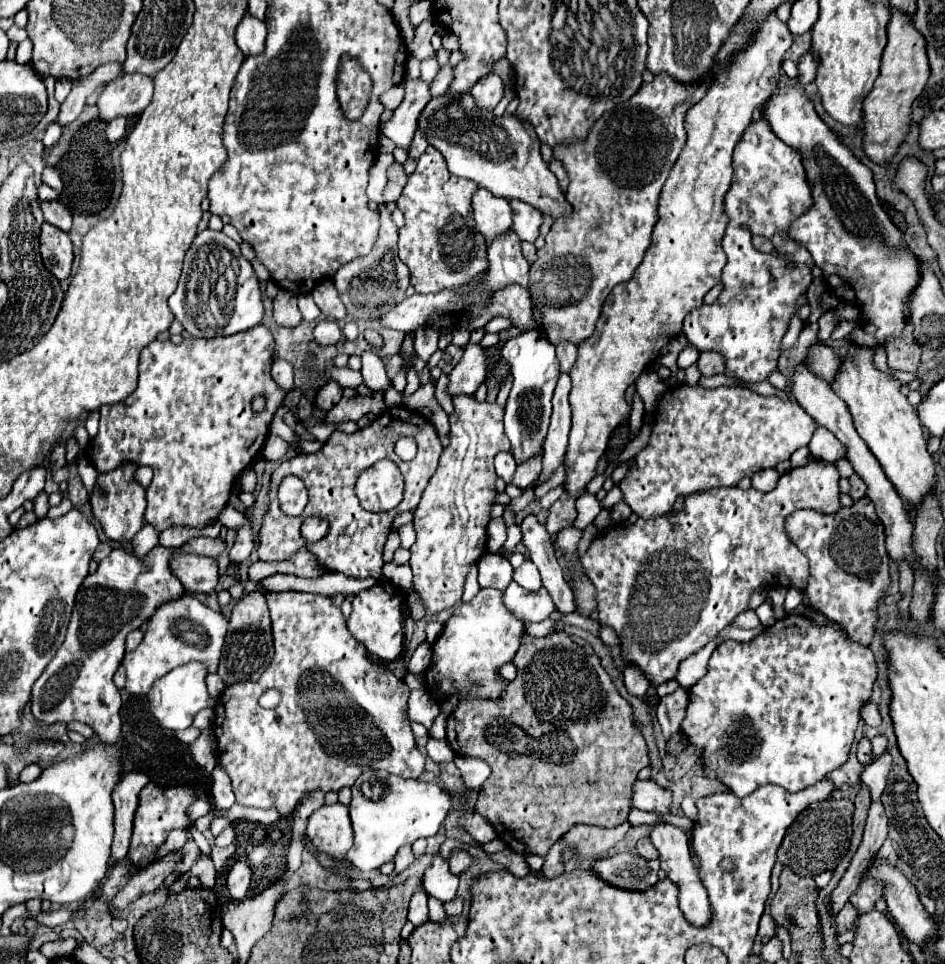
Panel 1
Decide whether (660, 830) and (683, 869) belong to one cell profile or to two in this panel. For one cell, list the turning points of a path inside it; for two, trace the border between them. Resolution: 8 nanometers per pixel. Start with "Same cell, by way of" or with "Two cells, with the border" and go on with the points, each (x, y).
Same cell, by way of (683, 862)

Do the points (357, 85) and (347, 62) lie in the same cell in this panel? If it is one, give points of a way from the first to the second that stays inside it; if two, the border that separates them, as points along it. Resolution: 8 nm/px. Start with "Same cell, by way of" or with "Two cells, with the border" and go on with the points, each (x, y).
Same cell, by way of (355, 88)

